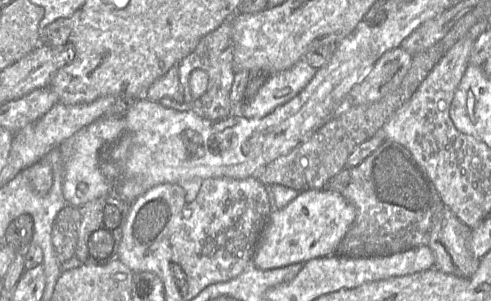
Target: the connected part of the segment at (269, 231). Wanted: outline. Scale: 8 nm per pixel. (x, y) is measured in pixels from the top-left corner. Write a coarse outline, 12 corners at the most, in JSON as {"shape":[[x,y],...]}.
{"shape":[[327,188],[270,213],[252,262],[333,255],[355,207]]}

